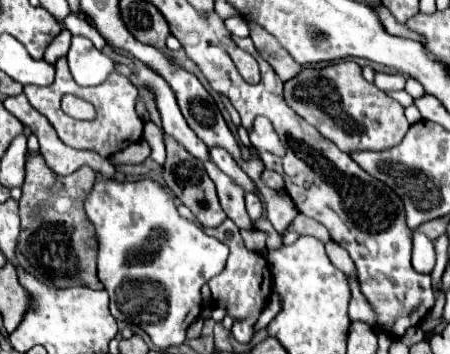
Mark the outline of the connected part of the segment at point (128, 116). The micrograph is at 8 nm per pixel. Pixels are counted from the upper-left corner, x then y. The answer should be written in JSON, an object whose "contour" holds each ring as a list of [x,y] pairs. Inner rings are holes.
{"contour":[[[65,58],[59,60],[59,70],[57,70],[57,80],[51,86],[45,86],[43,92],[39,92],[39,102],[31,102],[49,122],[51,126],[57,130],[59,138],[71,146],[71,148],[85,148],[85,150],[95,150],[101,156],[111,156],[117,150],[123,150],[127,144],[133,144],[137,140],[141,140],[143,134],[143,120],[137,116],[135,112],[135,104],[137,104],[137,88],[129,82],[127,76],[121,76],[117,72],[113,72],[111,76],[107,76],[105,82],[101,82],[99,86],[93,88],[83,88],[79,86],[67,64]],[[65,94],[73,94],[77,98],[83,98],[87,102],[91,102],[97,110],[97,118],[93,122],[83,122],[83,120],[75,120],[71,116],[67,116],[61,110],[61,98]]]}

